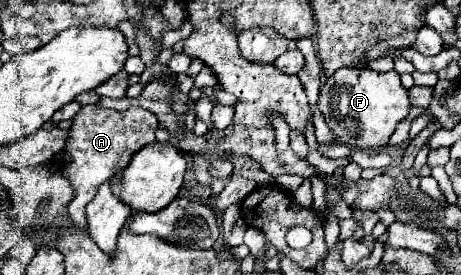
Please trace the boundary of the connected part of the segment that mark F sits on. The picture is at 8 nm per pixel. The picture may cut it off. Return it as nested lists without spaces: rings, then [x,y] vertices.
[[[338,69],[338,73],[328,77],[320,87],[318,107],[338,143],[364,149],[386,147],[398,123],[408,117],[412,105],[396,71],[380,73],[372,69]]]

